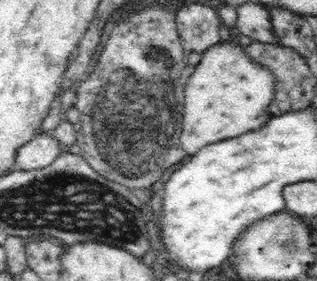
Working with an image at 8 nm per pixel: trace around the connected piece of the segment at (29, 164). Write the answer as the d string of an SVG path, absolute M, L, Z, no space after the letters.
M52 132L41 133L31 142L18 150L18 168L16 171L28 172L44 169L64 151L65 147L53 136Z

